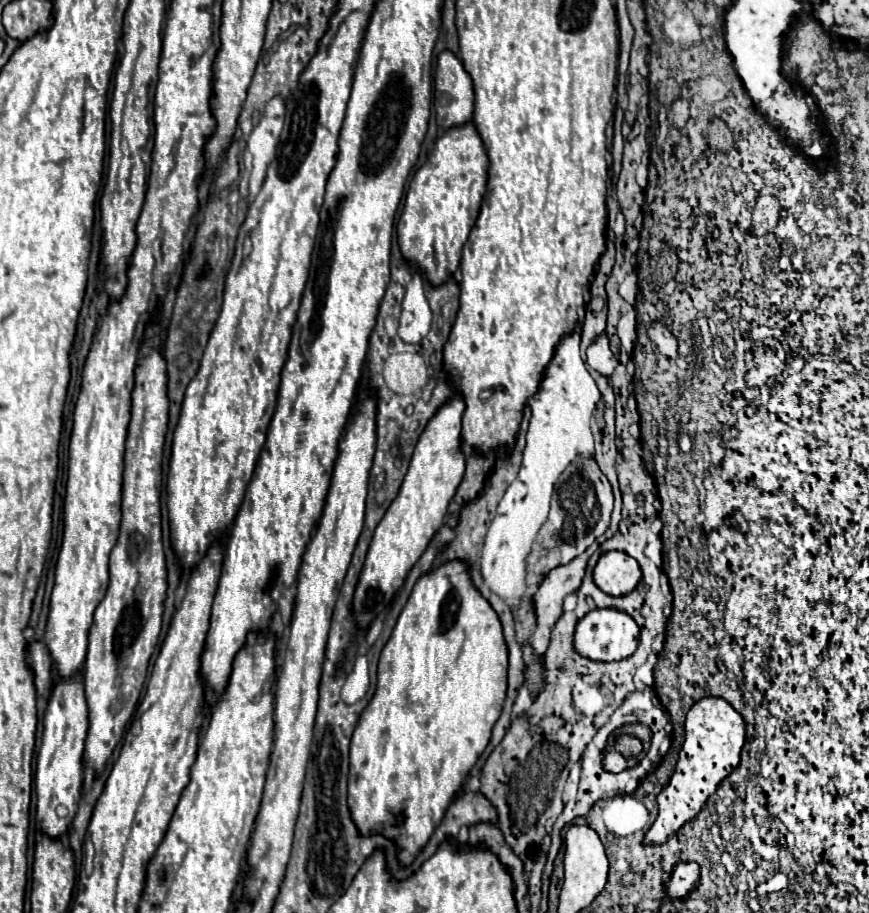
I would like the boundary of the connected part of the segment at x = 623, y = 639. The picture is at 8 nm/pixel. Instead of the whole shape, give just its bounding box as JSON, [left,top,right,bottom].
[574,609,640,661]

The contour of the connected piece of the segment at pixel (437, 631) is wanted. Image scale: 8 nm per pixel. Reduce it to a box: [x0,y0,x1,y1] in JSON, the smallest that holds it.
[348,561,508,865]

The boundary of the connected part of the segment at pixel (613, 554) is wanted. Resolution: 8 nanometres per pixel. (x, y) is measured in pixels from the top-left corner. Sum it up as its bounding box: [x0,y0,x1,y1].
[594,551,642,597]

